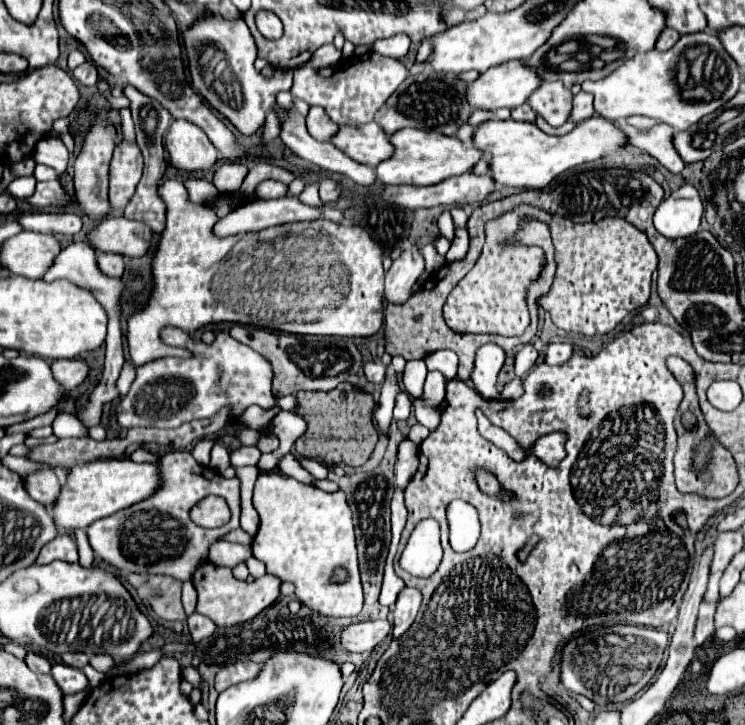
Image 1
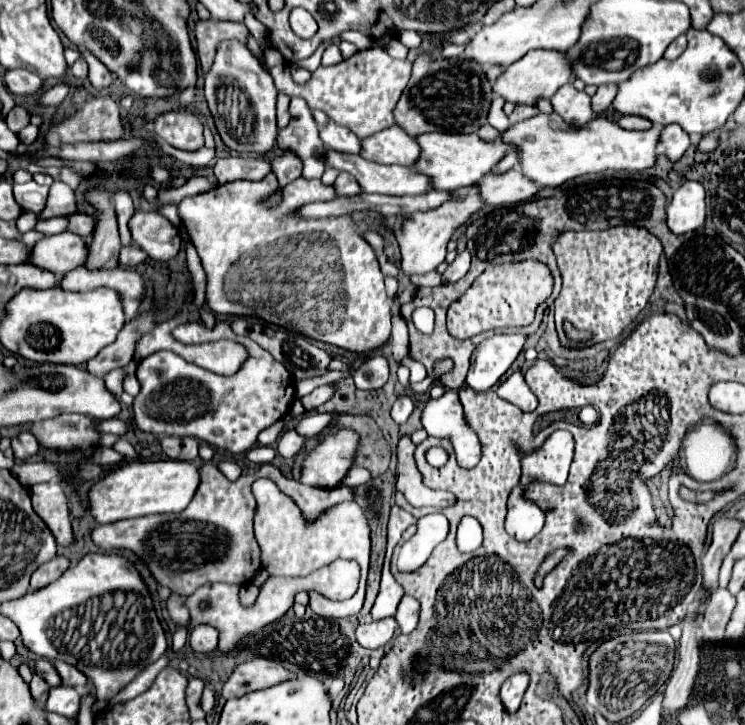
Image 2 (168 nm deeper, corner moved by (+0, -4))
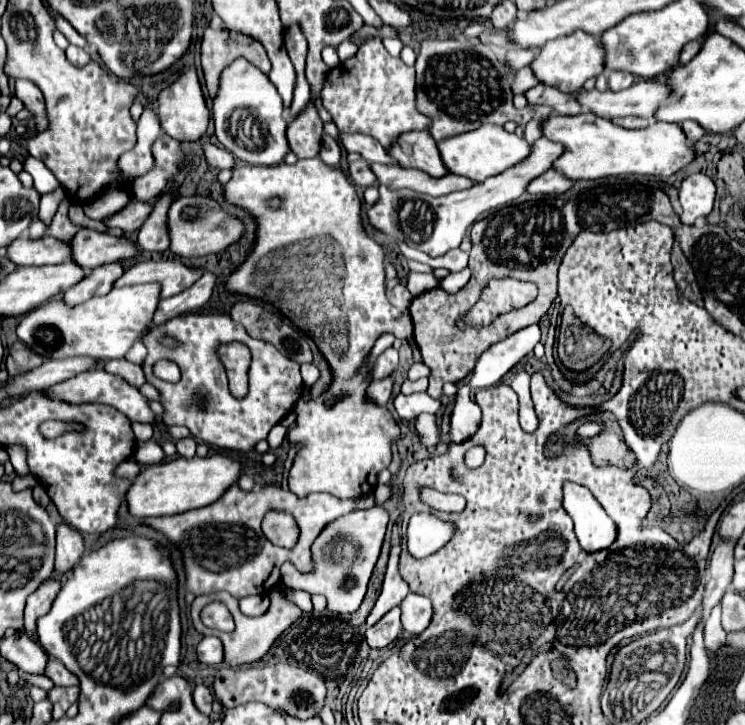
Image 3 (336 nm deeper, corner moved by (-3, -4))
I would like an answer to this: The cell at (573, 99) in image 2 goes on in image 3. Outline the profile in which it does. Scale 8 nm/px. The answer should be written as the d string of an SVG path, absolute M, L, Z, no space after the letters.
M639 80L631 88L623 92L599 92L599 90L577 90L573 96L581 104L585 112L593 112L605 120L613 120L619 116L639 116L639 118L653 118L657 106L667 98L669 90L657 82L643 82Z

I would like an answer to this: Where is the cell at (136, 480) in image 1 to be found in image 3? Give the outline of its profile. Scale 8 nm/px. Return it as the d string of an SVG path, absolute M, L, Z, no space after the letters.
M213 454L207 458L175 458L165 464L155 464L147 466L131 480L131 486L125 494L129 514L137 518L147 518L147 516L171 516L171 514L181 514L193 508L207 506L215 502L227 486L237 482L241 476L243 466L235 462L229 456L223 454Z

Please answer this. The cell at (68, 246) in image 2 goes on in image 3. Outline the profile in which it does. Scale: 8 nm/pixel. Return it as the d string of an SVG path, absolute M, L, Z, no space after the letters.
M79 230L71 244L71 254L69 260L79 264L85 270L93 270L95 266L113 262L113 260L125 260L137 254L137 246L131 244L127 238L117 238L105 232L97 230Z

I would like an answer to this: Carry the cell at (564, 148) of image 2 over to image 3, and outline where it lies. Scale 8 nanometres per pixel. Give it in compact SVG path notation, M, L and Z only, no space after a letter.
M581 112L575 116L549 114L541 122L541 132L545 138L563 146L563 154L553 162L553 170L573 182L619 174L653 174L667 178L693 160L693 150L679 124L653 122L643 130L627 130L591 112Z

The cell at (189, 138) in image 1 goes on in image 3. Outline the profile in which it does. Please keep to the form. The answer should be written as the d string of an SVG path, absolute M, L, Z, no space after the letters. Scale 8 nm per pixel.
M189 68L187 72L183 72L171 86L167 86L159 94L157 116L159 116L163 132L169 134L177 142L195 142L205 134L207 124L209 124L209 110L205 106L205 98L203 98L195 68Z

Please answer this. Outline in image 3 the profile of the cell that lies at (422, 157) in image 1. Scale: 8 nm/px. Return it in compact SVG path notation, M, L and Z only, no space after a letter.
M479 126L477 130L457 134L451 138L443 138L437 142L437 148L441 152L441 160L443 160L445 168L451 174L465 176L473 182L483 182L485 178L495 176L495 174L515 166L517 162L527 158L527 154L531 152L529 144L523 138L505 132L501 126Z

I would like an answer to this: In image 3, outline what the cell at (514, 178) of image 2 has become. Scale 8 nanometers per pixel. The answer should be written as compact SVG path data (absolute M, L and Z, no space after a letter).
M547 170L543 172L539 178L531 180L527 186L529 194L563 194L573 186L571 180L563 178L559 172L555 170Z

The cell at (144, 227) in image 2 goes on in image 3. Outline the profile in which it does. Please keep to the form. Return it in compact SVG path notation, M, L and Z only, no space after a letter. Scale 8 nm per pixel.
M187 196L171 204L167 212L167 232L171 240L169 250L181 258L193 258L215 254L239 240L239 236L243 234L243 224L235 216L223 212L219 202L205 196Z

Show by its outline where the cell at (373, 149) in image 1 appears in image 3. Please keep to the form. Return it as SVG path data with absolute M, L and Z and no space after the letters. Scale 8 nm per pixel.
M411 130L411 132L397 136L393 140L393 144L387 148L387 152L403 168L417 168L431 176L447 174L447 170L439 158L435 140L431 138L431 134L427 134L427 130L421 130L421 132Z

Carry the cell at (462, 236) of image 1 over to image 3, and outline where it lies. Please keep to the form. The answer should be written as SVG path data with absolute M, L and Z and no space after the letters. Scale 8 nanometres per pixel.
M465 268L465 270L461 270L461 272L453 272L453 274L449 274L449 276L445 276L445 278L441 280L439 288L443 288L443 290L449 292L449 294L455 294L455 292L459 292L459 290L469 282L469 276L471 276L469 268Z

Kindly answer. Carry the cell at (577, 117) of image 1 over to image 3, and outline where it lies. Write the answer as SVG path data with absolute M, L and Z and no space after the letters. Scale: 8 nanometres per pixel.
M609 74L609 76L607 76L609 90L613 90L613 92L625 90L625 88L629 88L633 82L635 82L635 76L633 76L633 74Z

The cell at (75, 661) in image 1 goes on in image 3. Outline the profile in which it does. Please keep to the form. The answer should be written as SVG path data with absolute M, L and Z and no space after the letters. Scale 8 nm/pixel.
M49 658L45 676L51 678L57 686L79 686L79 678L75 674L71 674L57 658Z

